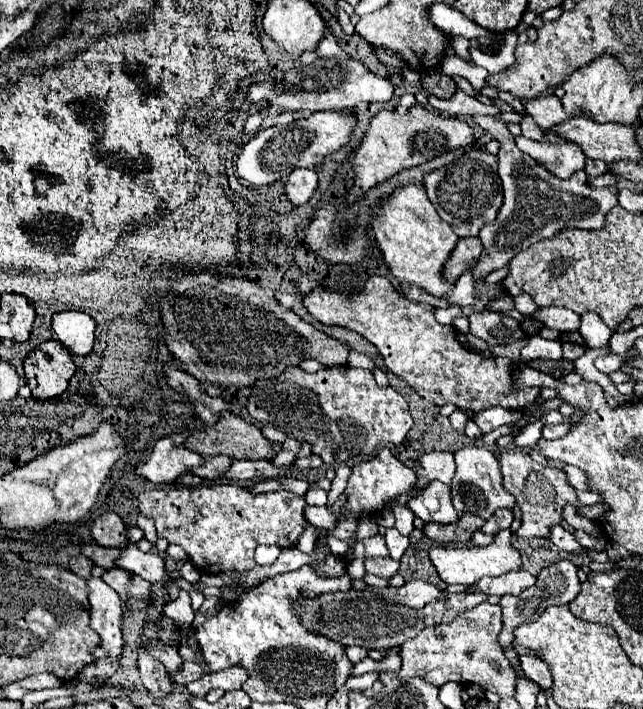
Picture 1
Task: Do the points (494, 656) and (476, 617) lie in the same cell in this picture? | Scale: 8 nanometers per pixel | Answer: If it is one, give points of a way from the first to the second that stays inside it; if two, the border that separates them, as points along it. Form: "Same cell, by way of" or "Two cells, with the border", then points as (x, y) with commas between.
Same cell, by way of (474, 638)

